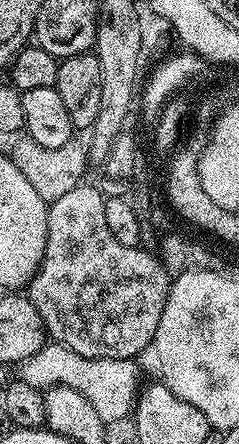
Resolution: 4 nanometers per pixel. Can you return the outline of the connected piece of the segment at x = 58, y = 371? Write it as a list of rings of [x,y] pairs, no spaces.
[[[48,343],[29,359],[21,362],[17,369],[18,380],[29,383],[29,387],[40,391],[52,389],[54,385],[73,387],[73,391],[81,391],[89,403],[101,415],[107,426],[114,426],[114,421],[123,421],[132,416],[137,400],[139,386],[139,369],[132,359],[89,359],[85,355],[77,355],[64,345]]]

